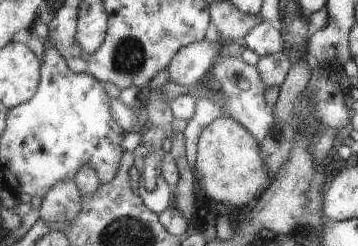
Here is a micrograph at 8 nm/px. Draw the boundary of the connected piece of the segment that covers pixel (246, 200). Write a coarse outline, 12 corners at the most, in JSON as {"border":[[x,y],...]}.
{"border":[[225,115],[203,128],[194,176],[244,210],[271,184],[262,146]]}

